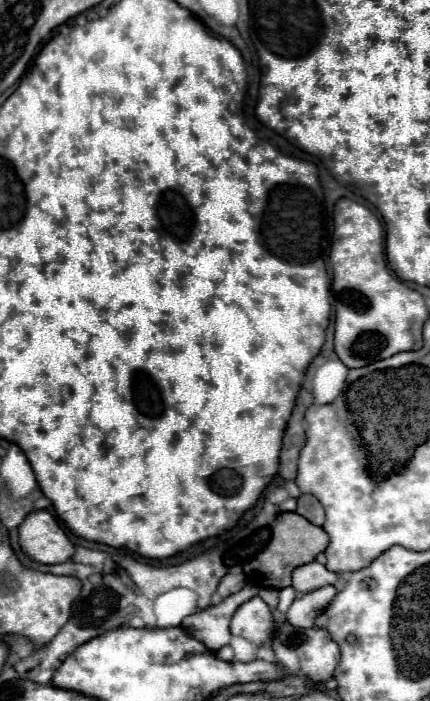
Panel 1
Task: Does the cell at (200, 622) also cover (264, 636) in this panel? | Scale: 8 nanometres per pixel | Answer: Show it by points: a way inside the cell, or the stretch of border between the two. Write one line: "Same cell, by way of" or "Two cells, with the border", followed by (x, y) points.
Two cells, with the border (233, 636), (229, 629), (232, 616), (244, 602), (258, 595)

